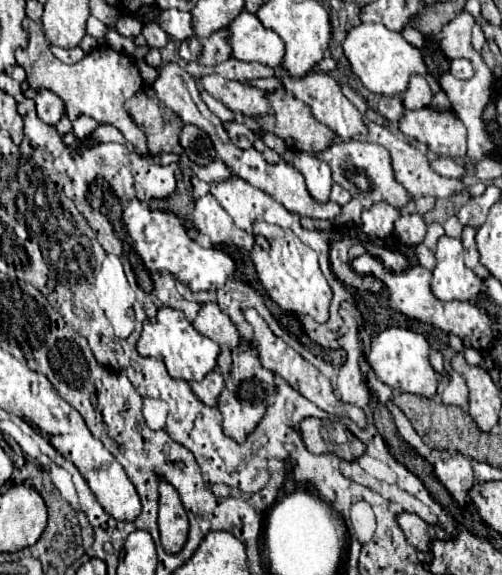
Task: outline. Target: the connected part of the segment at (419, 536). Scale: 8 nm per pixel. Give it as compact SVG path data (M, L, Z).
M398 513L396 515L398 525L402 527L406 541L410 545L414 545L418 551L428 553L430 551L430 543L432 543L432 525L422 521L418 515L414 513Z

